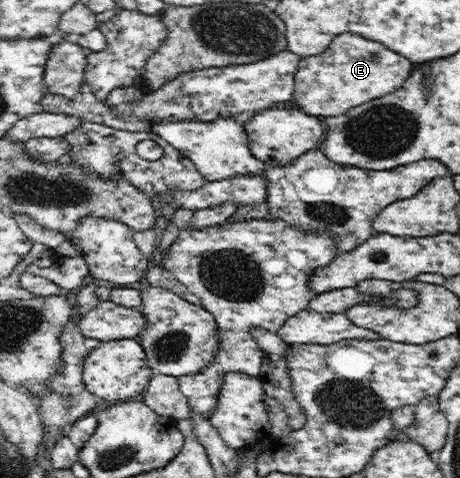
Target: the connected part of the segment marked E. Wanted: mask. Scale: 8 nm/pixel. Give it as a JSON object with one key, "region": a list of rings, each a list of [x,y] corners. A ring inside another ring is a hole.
{"region":[[[345,32],[334,37],[320,55],[305,57],[295,74],[293,100],[312,116],[329,117],[398,90],[411,73],[413,63],[407,57],[357,33]]]}

